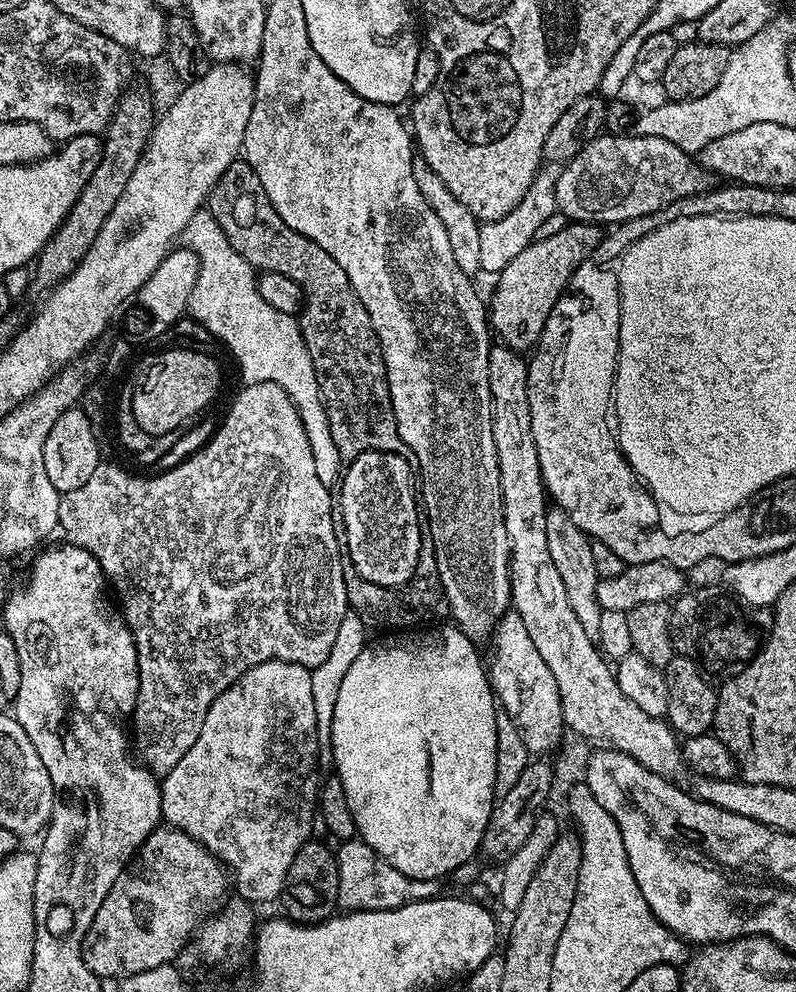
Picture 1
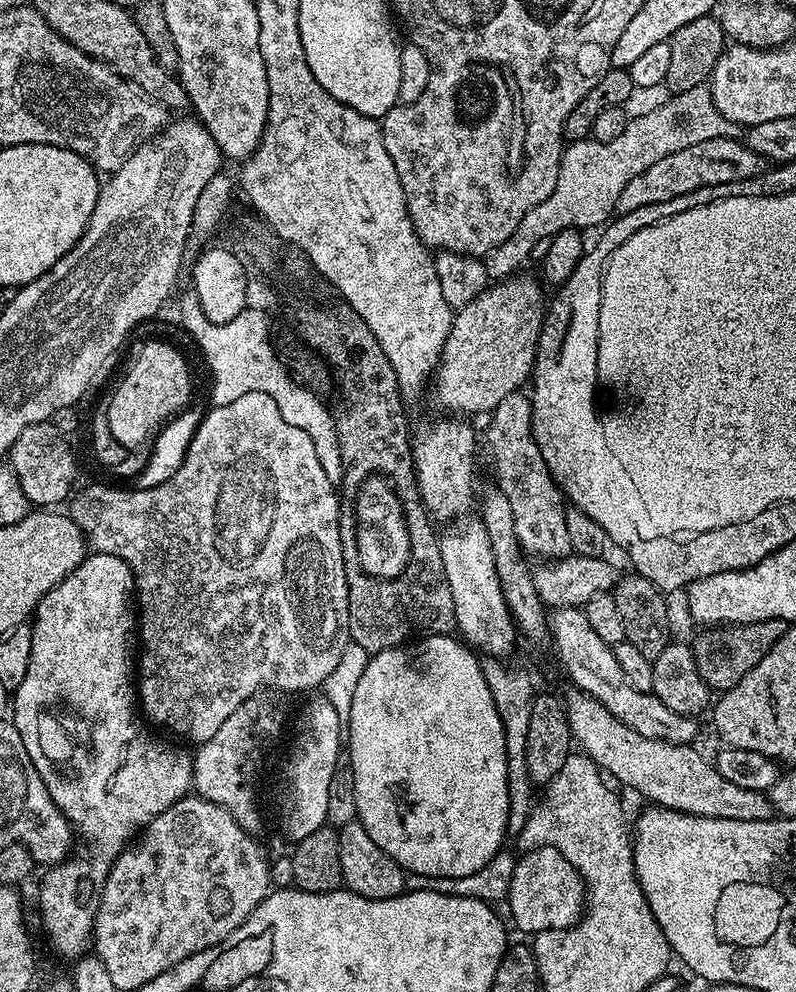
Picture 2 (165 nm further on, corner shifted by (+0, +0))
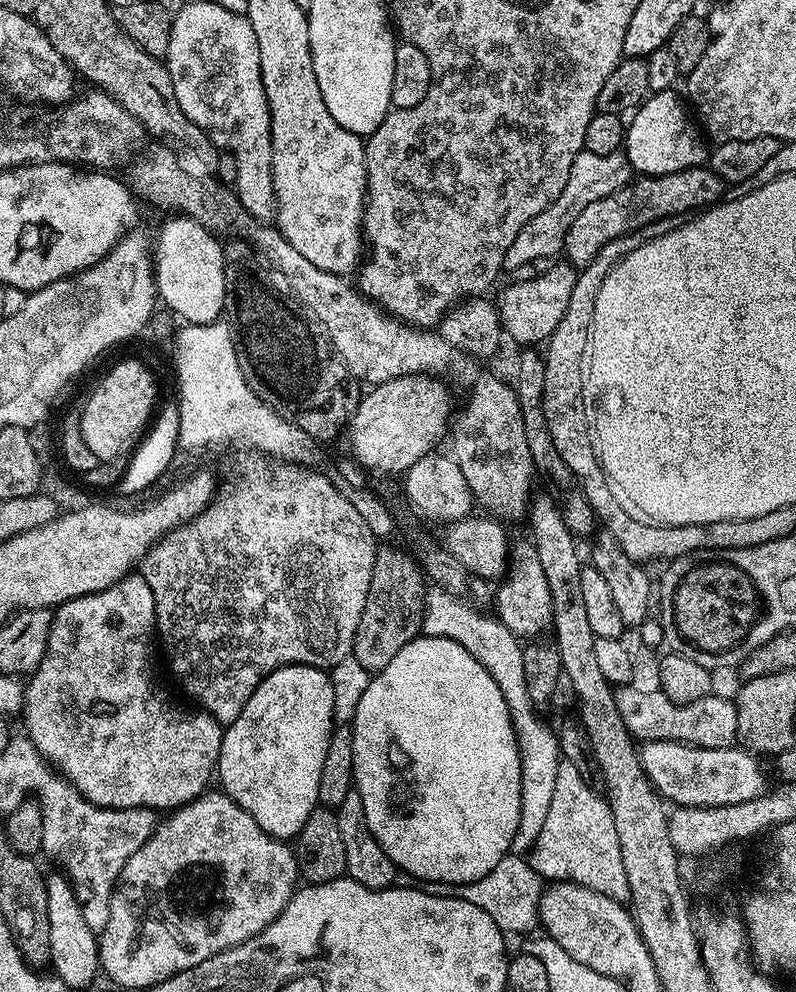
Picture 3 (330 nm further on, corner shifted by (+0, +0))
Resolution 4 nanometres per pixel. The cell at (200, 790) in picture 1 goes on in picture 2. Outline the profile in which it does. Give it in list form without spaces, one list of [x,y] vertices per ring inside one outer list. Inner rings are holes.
[[[271,691],[257,692],[222,726],[218,734],[195,749],[192,757],[192,788],[195,795],[222,806],[247,832],[259,833],[260,804],[256,801],[256,779],[264,751],[284,732],[284,712]]]

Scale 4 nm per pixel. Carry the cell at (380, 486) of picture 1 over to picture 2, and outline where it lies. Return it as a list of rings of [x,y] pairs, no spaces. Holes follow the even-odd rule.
[[[381,475],[364,480],[357,496],[355,517],[357,518],[357,542],[360,564],[364,571],[380,580],[400,576],[408,565],[410,556],[410,534],[405,518],[403,499],[397,489]]]

